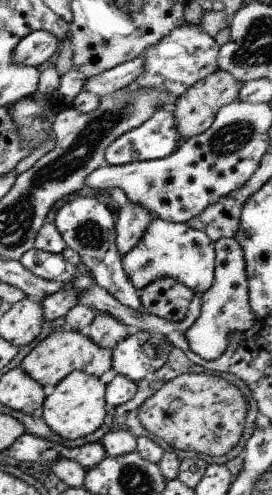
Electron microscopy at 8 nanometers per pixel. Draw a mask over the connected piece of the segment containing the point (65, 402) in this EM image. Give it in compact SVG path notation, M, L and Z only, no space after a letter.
M71 371L54 385L51 395L44 396L41 417L45 425L65 441L81 439L93 433L103 423L107 411L104 403L105 384L100 383L99 377L87 375L83 371Z

